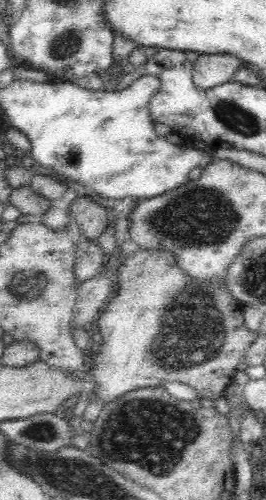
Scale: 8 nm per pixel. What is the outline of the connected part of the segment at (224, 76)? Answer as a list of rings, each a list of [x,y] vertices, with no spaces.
[[[201,54],[200,59],[193,63],[192,79],[195,88],[210,91],[216,86],[231,81],[233,73],[241,67],[243,61],[229,54]]]

